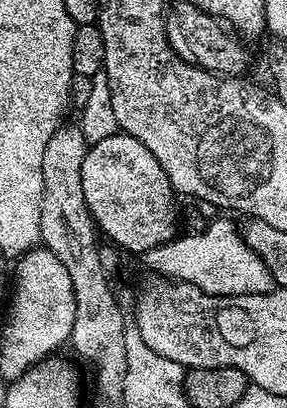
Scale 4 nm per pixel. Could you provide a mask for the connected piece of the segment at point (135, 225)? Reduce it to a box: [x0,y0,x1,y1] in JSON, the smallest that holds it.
[81,132,179,256]

